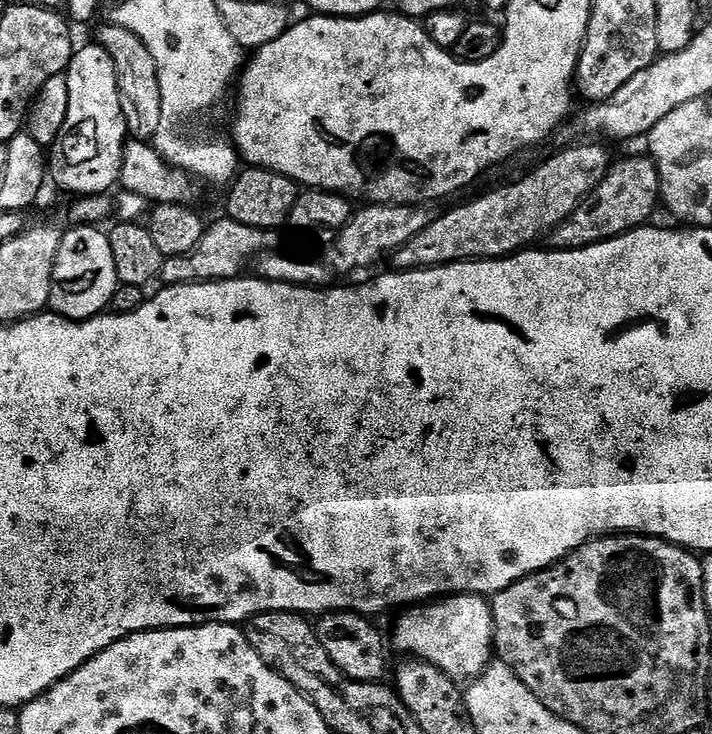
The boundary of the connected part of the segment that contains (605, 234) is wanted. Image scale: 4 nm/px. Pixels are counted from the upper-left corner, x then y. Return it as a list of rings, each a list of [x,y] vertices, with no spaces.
[[[628,156],[609,167],[598,187],[587,196],[566,218],[550,233],[551,247],[569,252],[575,248],[585,248],[624,232],[632,232],[635,228],[647,225],[655,210],[661,203],[660,175],[656,169],[656,161],[644,156]]]

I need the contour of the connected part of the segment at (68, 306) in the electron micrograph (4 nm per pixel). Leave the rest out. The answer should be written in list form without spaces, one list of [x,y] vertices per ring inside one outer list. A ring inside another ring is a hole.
[[[72,226],[69,229],[60,237],[48,303],[51,311],[67,320],[91,320],[107,309],[111,296],[117,290],[114,254],[110,254],[107,231],[96,226]]]

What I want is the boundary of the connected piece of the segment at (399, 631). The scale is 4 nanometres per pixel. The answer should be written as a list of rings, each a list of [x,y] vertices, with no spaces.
[[[457,594],[455,596],[445,596],[437,599],[435,602],[425,603],[423,606],[412,606],[407,610],[399,613],[400,621],[396,624],[396,629],[393,630],[392,636],[390,632],[390,644],[397,648],[400,652],[405,652],[403,655],[408,658],[415,658],[418,660],[424,660],[427,664],[433,664],[442,670],[446,675],[451,676],[453,680],[457,682],[471,682],[476,679],[477,676],[481,676],[485,668],[494,660],[494,645],[492,643],[492,606],[491,603],[483,596],[473,596],[471,594]]]

